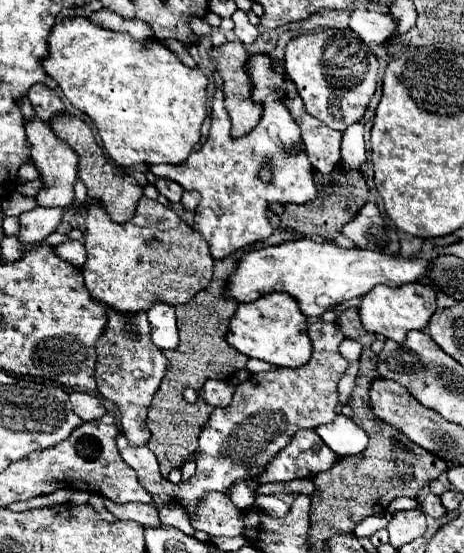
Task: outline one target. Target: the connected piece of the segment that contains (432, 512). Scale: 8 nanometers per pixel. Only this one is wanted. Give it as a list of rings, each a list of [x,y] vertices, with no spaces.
[[[428,493],[428,495],[424,497],[422,509],[424,509],[426,515],[430,515],[430,517],[434,517],[434,519],[440,519],[440,517],[446,517],[446,515],[448,515],[448,511],[446,511],[446,509],[442,507],[442,503],[440,503],[440,497],[438,497],[438,495],[432,495],[432,493]]]

